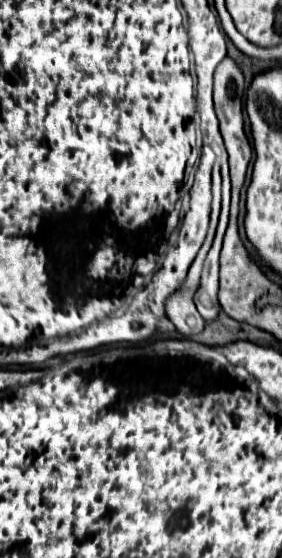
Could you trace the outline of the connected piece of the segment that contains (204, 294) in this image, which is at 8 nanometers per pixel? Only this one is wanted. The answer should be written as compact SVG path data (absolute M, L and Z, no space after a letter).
M218 226L218 230L216 230L214 244L204 262L202 284L196 290L196 308L206 322L216 320L218 312L220 312L220 304L218 304L216 296L218 296L218 268L220 268L218 256L220 256L220 248L222 248L224 230L226 230L226 226Z

